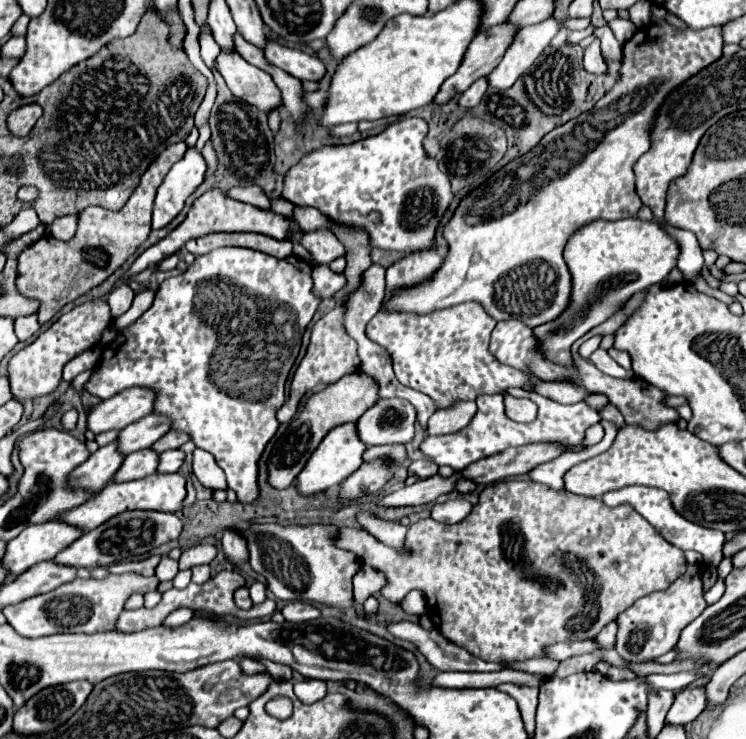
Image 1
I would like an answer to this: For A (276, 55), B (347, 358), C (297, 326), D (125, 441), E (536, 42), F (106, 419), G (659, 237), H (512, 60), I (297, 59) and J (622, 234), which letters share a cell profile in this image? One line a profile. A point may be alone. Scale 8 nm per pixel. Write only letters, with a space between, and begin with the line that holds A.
A I
B
C
D
E H
F
G J

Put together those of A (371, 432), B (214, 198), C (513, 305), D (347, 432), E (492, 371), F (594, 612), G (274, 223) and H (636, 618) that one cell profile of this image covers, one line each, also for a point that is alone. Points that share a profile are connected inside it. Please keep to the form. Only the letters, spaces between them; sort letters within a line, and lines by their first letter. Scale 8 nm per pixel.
A
B G
C
D
E
F
H

